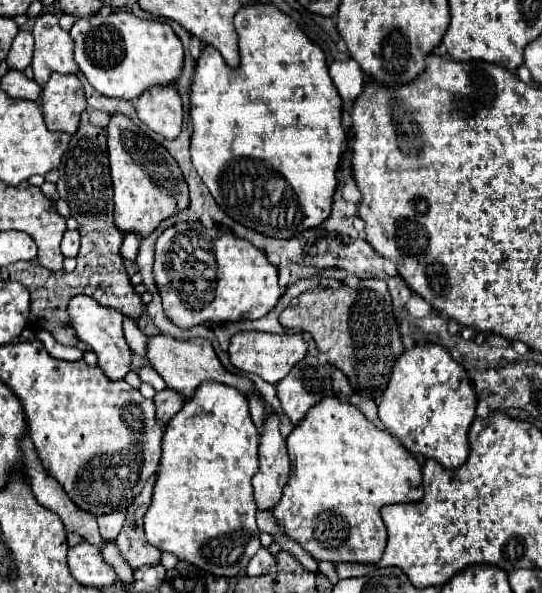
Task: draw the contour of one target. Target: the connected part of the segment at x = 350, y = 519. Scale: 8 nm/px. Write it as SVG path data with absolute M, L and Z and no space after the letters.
M327 397L315 403L305 419L287 437L291 471L281 499L271 515L289 539L297 541L315 561L331 563L379 563L387 545L387 529L381 521L381 507L387 503L419 501L423 495L421 467L417 459L387 431L377 429L355 405Z

